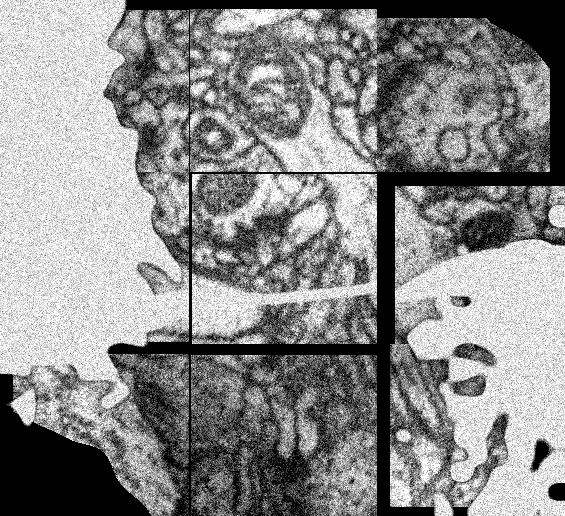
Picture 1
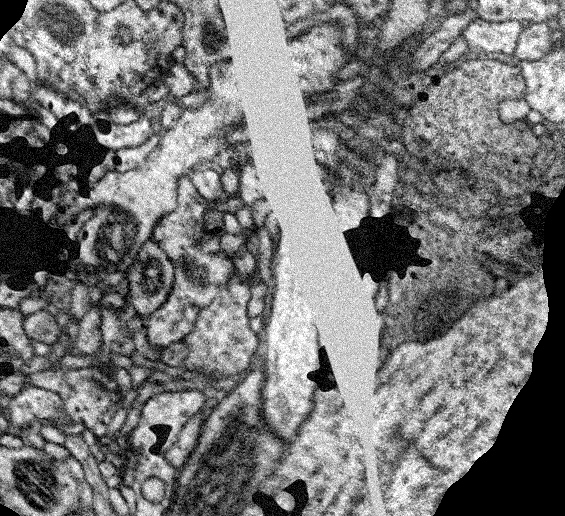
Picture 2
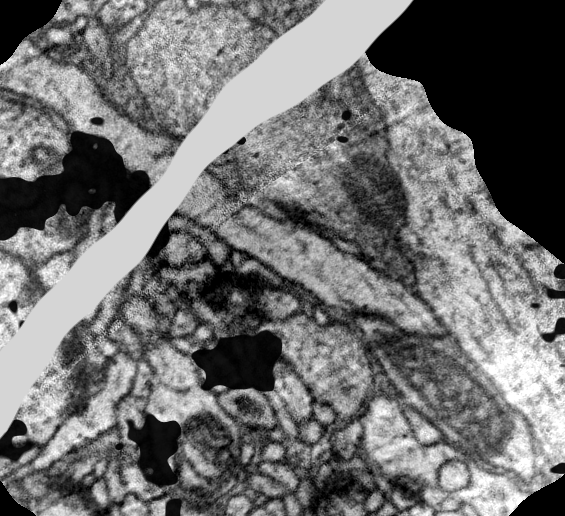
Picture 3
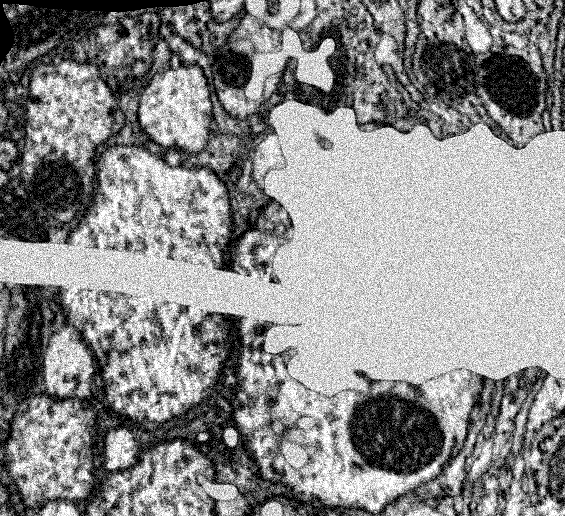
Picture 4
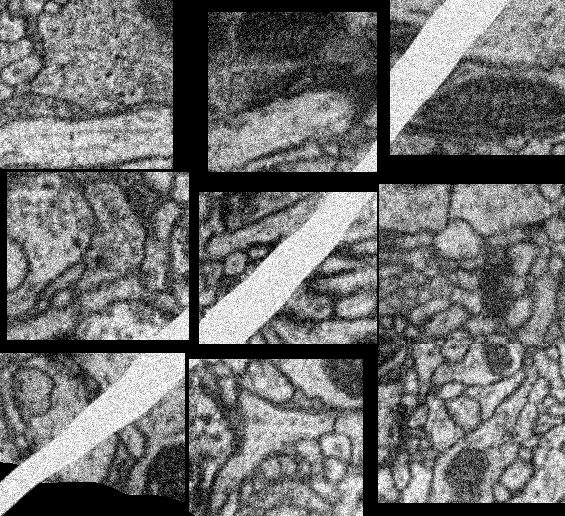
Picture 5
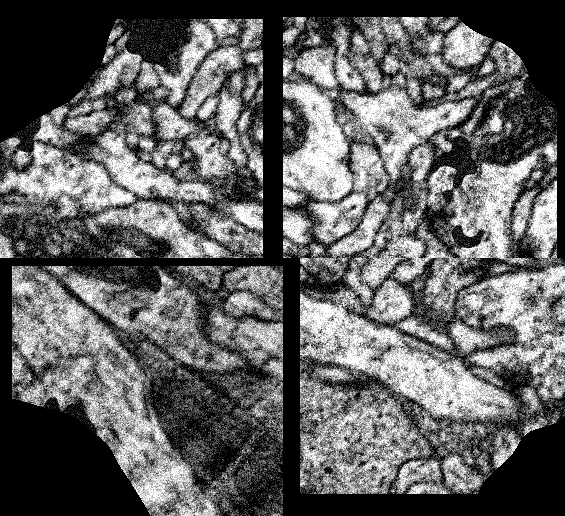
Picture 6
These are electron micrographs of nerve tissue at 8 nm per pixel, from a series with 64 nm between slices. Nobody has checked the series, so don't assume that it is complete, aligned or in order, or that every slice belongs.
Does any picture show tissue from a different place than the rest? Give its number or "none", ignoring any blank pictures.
4

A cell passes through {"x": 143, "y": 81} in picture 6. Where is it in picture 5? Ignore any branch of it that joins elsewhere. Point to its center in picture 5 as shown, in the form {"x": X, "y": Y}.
{"x": 500, "y": 339}

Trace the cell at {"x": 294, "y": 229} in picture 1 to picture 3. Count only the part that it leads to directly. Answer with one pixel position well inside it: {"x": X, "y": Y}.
{"x": 183, "y": 325}

